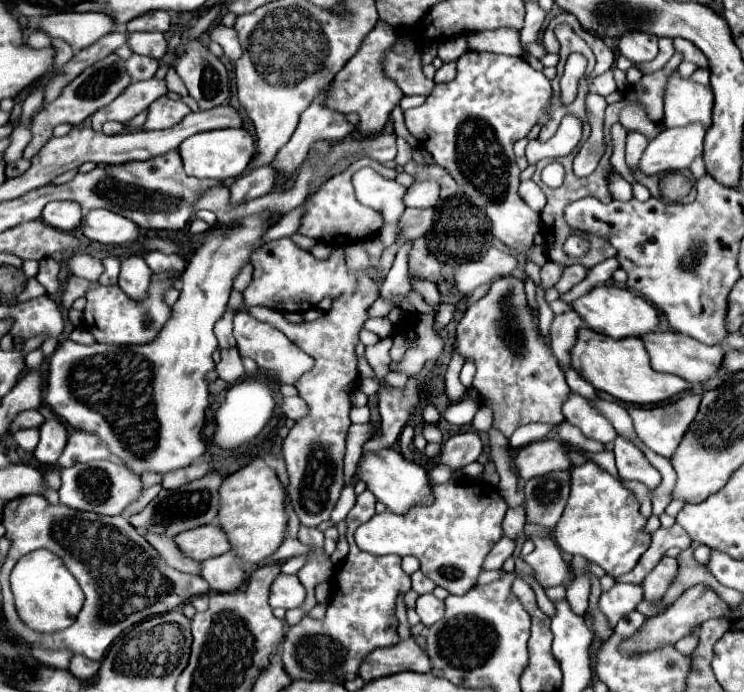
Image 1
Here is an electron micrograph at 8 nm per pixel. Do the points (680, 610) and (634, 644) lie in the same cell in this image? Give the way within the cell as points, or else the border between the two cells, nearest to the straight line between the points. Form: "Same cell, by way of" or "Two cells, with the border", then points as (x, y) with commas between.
Same cell, by way of (659, 631)

